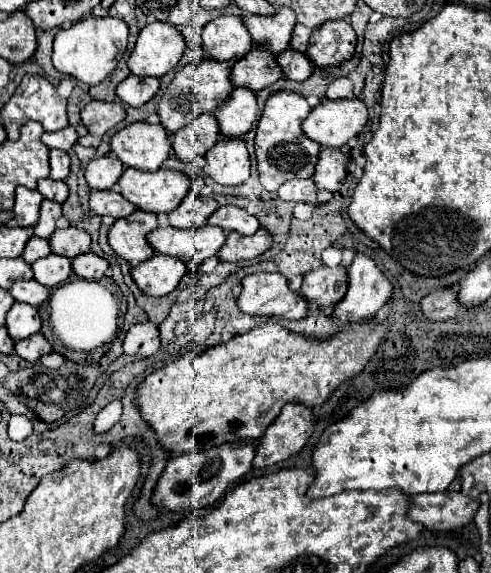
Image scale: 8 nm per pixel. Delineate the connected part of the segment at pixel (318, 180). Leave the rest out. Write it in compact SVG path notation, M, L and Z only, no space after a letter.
M323 147L321 153L319 153L319 161L317 161L317 167L315 167L315 175L313 175L315 185L319 189L331 191L331 193L339 191L341 181L347 175L347 161L349 161L349 157L343 155L339 149Z

